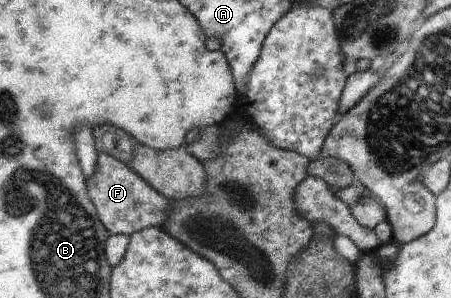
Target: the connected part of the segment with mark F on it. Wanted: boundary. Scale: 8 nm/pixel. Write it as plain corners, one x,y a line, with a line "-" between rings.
105,152
99,153
96,172
88,177
87,184
98,218
111,235
123,234
131,237
132,233
141,232
145,228
163,226
168,219
170,200
153,189
129,165

